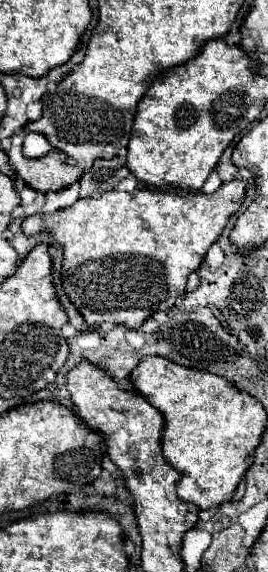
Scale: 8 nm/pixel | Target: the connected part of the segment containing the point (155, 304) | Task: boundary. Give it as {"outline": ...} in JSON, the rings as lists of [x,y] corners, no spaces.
{"outline":[[[245,181],[223,183],[215,193],[165,193],[153,189],[133,189],[131,193],[107,191],[101,199],[79,199],[75,205],[49,215],[33,215],[23,221],[23,233],[51,233],[63,247],[63,287],[71,303],[91,327],[119,323],[131,329],[143,325],[155,311],[167,311],[175,299],[185,293],[189,273],[203,263],[207,249],[219,239],[227,219],[241,209],[245,199]]]}

